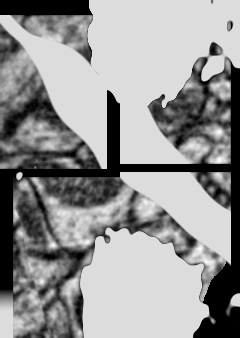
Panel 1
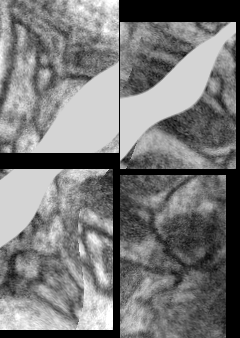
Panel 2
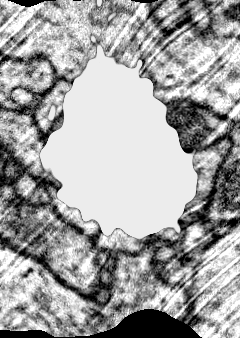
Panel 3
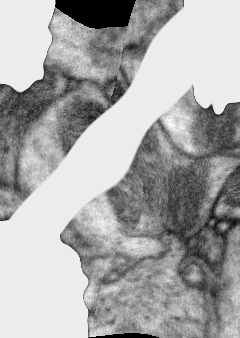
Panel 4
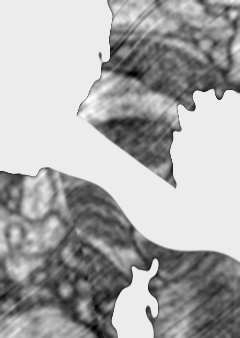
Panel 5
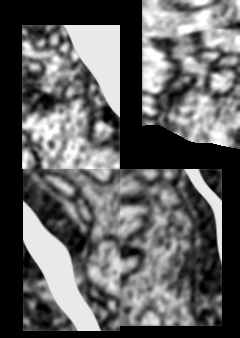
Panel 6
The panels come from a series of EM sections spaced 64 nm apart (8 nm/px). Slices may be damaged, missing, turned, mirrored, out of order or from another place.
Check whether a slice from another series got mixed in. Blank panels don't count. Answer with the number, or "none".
6

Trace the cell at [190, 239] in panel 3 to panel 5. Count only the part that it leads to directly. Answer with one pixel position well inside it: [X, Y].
[31, 295]

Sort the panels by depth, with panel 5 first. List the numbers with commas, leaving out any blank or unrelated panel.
5, 2, 4, 1, 3

